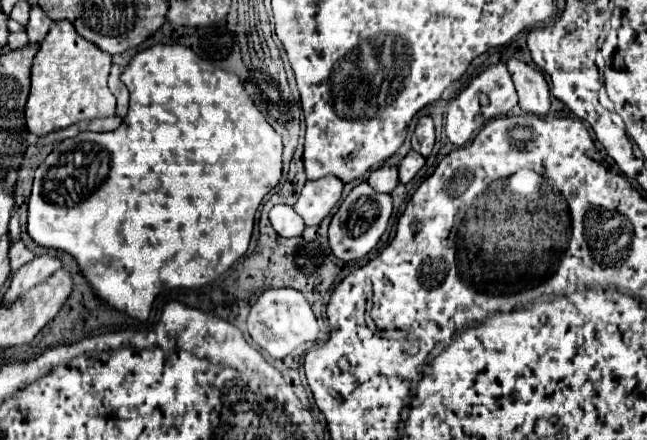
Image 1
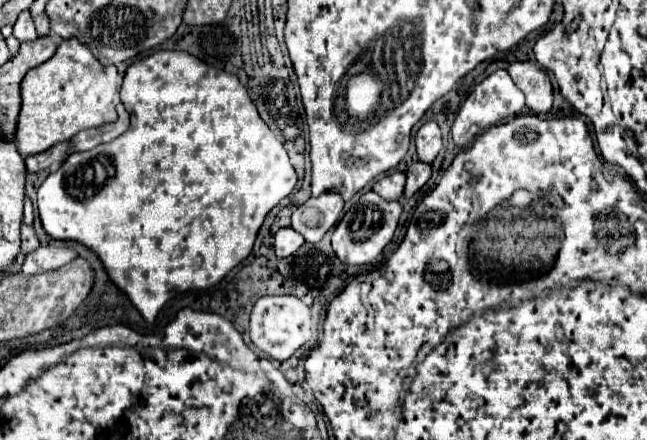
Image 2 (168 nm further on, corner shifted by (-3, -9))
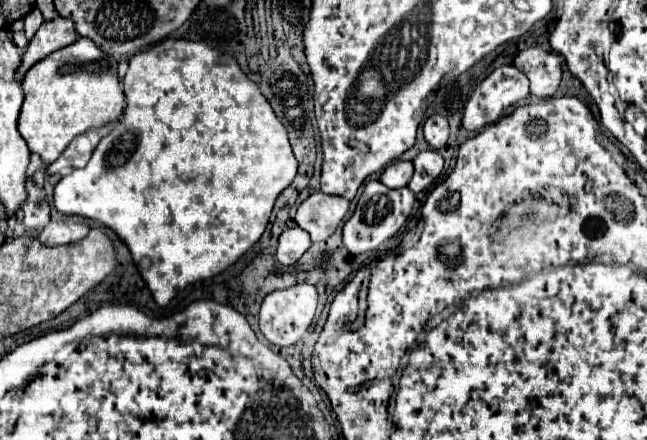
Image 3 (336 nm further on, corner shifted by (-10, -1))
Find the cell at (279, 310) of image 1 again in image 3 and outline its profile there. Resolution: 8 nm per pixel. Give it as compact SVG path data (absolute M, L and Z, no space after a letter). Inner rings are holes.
M302 282L286 290L274 290L268 294L262 302L260 308L260 330L268 338L268 342L276 346L292 346L298 340L302 340L314 320L316 314L316 304L318 304L318 292L312 284Z

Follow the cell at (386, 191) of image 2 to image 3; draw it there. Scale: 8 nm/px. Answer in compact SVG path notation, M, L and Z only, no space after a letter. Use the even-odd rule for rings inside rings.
M394 162L394 164L390 164L390 166L382 172L380 180L382 180L382 184L386 184L388 188L404 188L404 186L410 182L412 172L414 172L412 162Z

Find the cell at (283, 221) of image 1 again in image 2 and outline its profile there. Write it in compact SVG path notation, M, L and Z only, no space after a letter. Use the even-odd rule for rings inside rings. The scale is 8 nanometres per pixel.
M291 226L279 228L279 230L273 234L273 246L275 246L275 254L277 254L279 258L291 256L303 242L305 242L303 236L297 234Z

